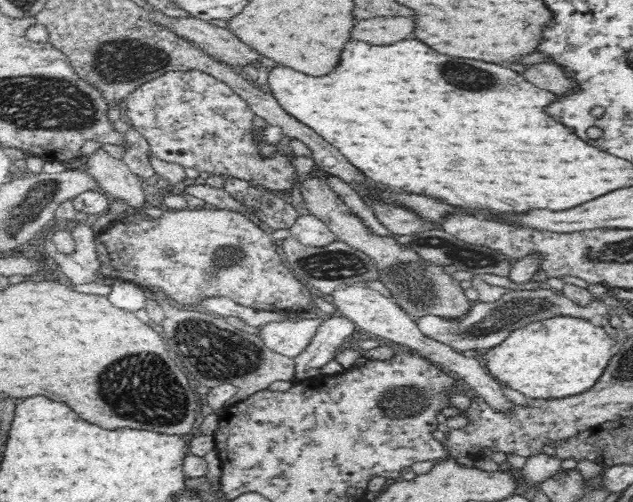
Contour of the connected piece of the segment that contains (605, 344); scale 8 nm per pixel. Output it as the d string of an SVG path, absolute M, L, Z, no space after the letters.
M555 314L551 318L533 320L521 328L513 330L503 342L487 349L484 356L490 373L499 381L523 392L529 398L563 398L571 394L579 394L589 390L603 374L605 366L609 364L613 352L614 340L609 337L602 326L595 326L589 318L571 316L570 314Z

